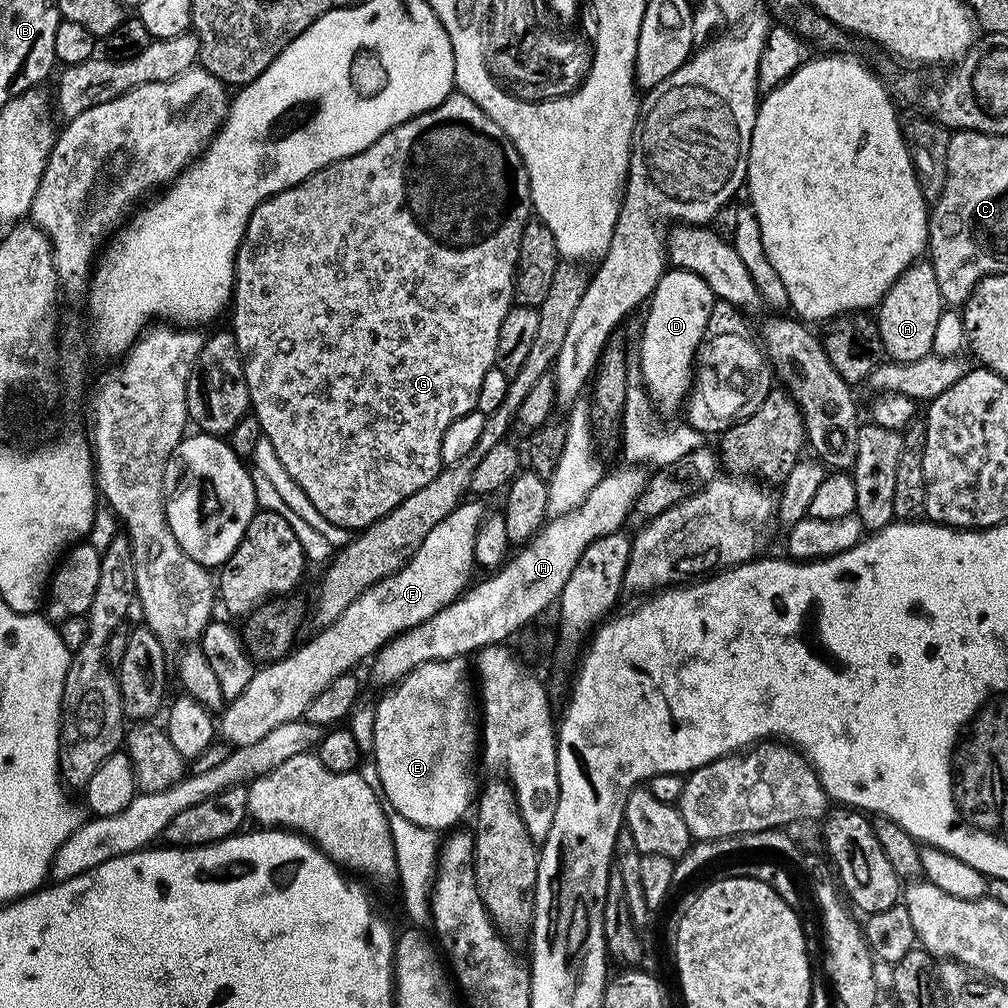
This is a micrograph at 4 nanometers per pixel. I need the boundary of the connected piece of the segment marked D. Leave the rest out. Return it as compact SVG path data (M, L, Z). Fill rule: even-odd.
M679 270L665 271L664 277L658 282L658 286L652 291L647 301L648 321L644 324L644 341L640 344L640 360L646 365L640 370L646 391L654 401L655 407L661 413L676 412L681 410L686 397L690 392L690 381L694 376L694 361L697 359L697 351L706 339L707 322L710 320L711 308L718 301L710 290L710 286L698 274L681 272Z

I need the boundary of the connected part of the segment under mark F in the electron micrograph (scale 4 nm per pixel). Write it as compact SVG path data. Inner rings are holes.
M461 502L454 511L446 514L446 518L442 518L442 522L438 522L438 526L434 526L434 530L426 534L422 546L418 546L416 553L394 575L379 580L377 584L367 588L333 624L323 627L309 644L300 649L297 647L291 654L285 655L282 660L273 660L257 667L254 678L250 678L250 686L246 686L246 690L242 690L238 698L229 700L223 705L218 716L219 739L236 748L250 746L258 742L264 735L269 734L275 727L301 719L306 706L310 706L312 699L322 694L322 690L326 690L326 686L330 686L334 678L338 678L343 672L352 672L355 664L374 657L385 643L398 634L433 618L448 604L459 599L469 587L468 575L471 574L476 564L474 538L478 534L478 526L482 519L482 511L480 512L479 506L468 503Z

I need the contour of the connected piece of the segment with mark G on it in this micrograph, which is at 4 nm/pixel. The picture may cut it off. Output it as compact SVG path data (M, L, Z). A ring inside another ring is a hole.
M453 91L452 95L445 98L436 108L431 108L428 112L418 114L414 118L394 126L386 134L382 134L382 138L378 138L378 142L366 146L366 150L341 160L335 160L333 164L328 164L322 170L310 174L302 182L274 194L269 200L258 205L254 214L250 214L250 222L246 226L240 249L236 255L236 286L232 289L230 301L230 313L232 312L230 328L236 337L235 351L244 359L244 377L252 399L250 408L258 418L263 439L271 442L274 446L274 454L278 454L282 466L286 466L290 478L294 478L294 482L298 482L298 486L302 486L302 490L306 490L306 498L310 498L310 502L314 502L314 506L318 506L318 514L324 515L326 522L334 522L334 526L342 526L349 530L363 530L390 510L394 510L394 506L398 506L403 500L410 498L410 494L414 494L414 490L422 490L422 486L429 484L440 472L442 467L440 451L446 430L454 420L476 411L478 390L482 387L482 378L486 378L486 370L496 367L498 330L502 326L502 318L506 318L506 314L514 306L512 284L516 281L520 239L522 230L532 215L530 182L526 174L526 166L522 162L514 142L510 142L510 138L502 130L502 126L498 126L498 122L494 122L494 118L490 118L490 114L486 114L486 110L482 110L474 102L470 102L470 98L466 98L458 91Z

